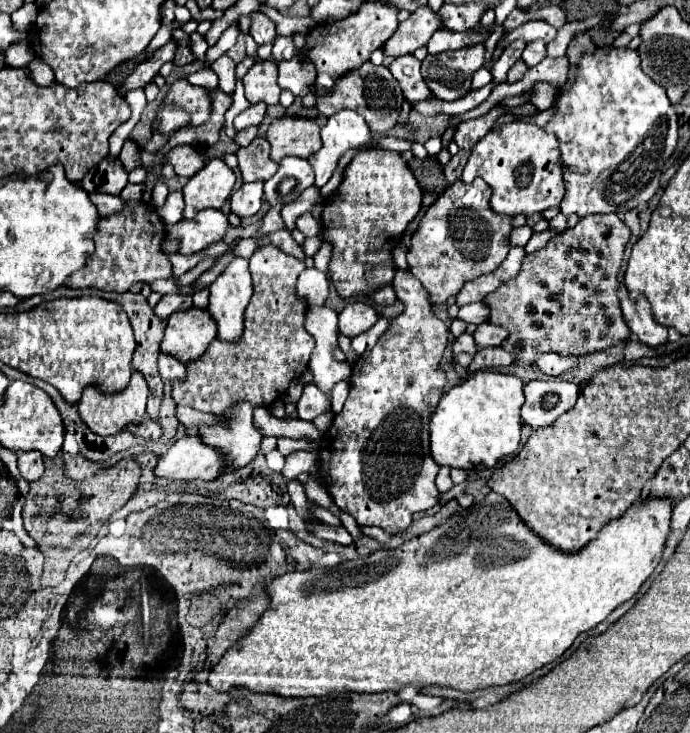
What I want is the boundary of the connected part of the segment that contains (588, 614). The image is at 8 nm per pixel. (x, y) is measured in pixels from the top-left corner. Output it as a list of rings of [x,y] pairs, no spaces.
[[[489,492],[483,500],[467,508],[467,512],[465,510],[457,512],[441,526],[433,528],[427,534],[411,538],[409,542],[405,542],[403,546],[395,550],[379,550],[365,558],[343,560],[341,564],[333,568],[289,572],[269,582],[265,586],[265,592],[271,600],[269,608],[261,614],[255,626],[221,656],[217,666],[213,666],[213,670],[209,672],[207,684],[219,692],[227,692],[231,688],[245,688],[249,692],[277,694],[281,698],[307,698],[307,696],[327,696],[327,694],[341,694],[341,692],[357,692],[357,694],[375,694],[375,692],[389,692],[389,690],[395,692],[411,684],[413,686],[447,686],[461,692],[475,692],[479,688],[507,686],[507,684],[519,682],[531,672],[539,670],[541,666],[557,660],[575,642],[579,634],[595,628],[619,604],[627,602],[639,592],[641,584],[653,574],[665,550],[671,512],[673,512],[673,506],[667,498],[663,500],[655,498],[647,502],[643,500],[631,506],[621,518],[617,518],[617,522],[605,526],[605,530],[601,530],[597,540],[589,542],[585,550],[579,550],[577,554],[559,554],[559,550],[553,550],[553,546],[541,542],[541,538],[535,538],[535,534],[517,518],[517,512],[509,506],[505,498],[501,498],[495,492]]]

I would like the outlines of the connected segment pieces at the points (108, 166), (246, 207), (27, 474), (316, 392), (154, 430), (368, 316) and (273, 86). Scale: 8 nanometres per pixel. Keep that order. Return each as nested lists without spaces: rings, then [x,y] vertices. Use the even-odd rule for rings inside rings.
[[[113,156],[105,158],[105,162],[99,162],[79,182],[81,188],[85,188],[87,192],[103,192],[103,194],[113,194],[113,196],[119,196],[127,183],[128,173],[123,172],[121,162],[117,162],[117,158]]]
[[[261,182],[243,184],[237,192],[233,192],[233,196],[229,200],[231,212],[237,214],[239,218],[255,216],[261,208],[261,198],[263,198],[263,184]]]
[[[25,452],[25,454],[17,454],[19,456],[19,472],[27,482],[35,482],[41,478],[43,474],[43,456],[33,452]]]
[[[307,384],[303,388],[303,396],[297,402],[297,416],[301,420],[313,422],[319,414],[327,412],[329,406],[329,398],[315,386],[315,384]]]
[[[145,418],[145,422],[141,422],[141,426],[127,426],[127,430],[131,434],[147,438],[147,440],[159,440],[161,438],[161,426],[159,426],[159,422],[153,422],[149,418]]]
[[[349,302],[339,314],[339,330],[347,338],[367,332],[379,320],[379,312],[365,302]]]
[[[265,60],[261,64],[253,64],[243,78],[243,86],[245,86],[245,98],[251,104],[257,104],[257,102],[265,102],[267,106],[277,104],[281,88],[277,86],[275,62]]]

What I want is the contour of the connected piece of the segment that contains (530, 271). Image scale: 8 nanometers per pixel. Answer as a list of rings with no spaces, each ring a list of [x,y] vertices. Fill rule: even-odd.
[[[591,214],[581,218],[575,228],[567,228],[563,234],[551,238],[539,252],[529,254],[523,260],[521,272],[515,278],[503,282],[493,294],[487,294],[485,298],[491,310],[489,322],[509,330],[509,338],[503,348],[509,350],[509,354],[513,354],[519,364],[527,366],[531,360],[545,352],[557,352],[561,356],[583,356],[625,342],[631,334],[625,326],[617,302],[617,276],[629,238],[631,230],[617,214]]]

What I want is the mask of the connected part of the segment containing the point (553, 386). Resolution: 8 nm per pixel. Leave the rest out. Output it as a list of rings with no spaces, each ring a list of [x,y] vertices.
[[[531,380],[525,384],[523,422],[533,428],[551,426],[577,400],[579,388],[565,380]]]

